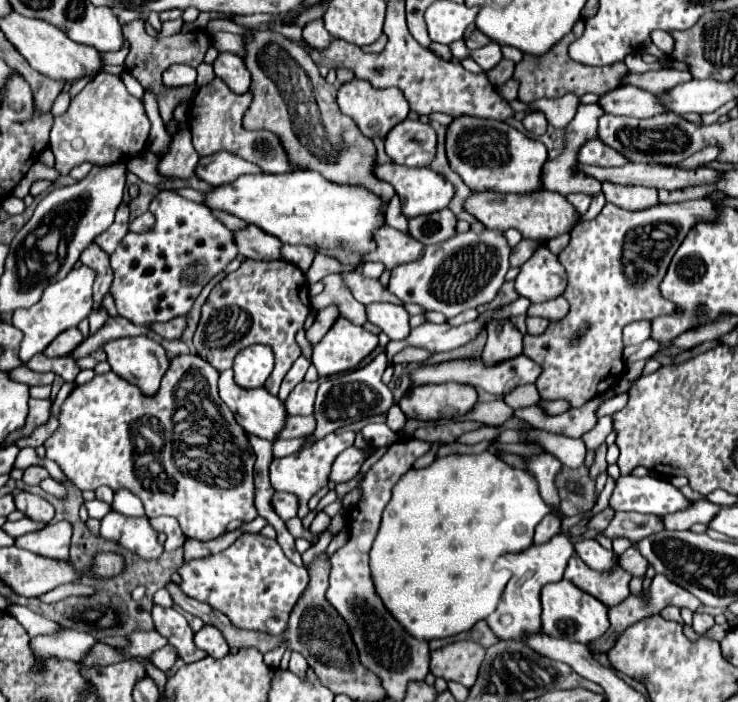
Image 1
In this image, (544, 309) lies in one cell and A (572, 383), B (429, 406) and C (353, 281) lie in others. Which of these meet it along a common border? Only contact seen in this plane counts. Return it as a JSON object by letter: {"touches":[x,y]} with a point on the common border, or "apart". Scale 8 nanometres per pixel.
{"A":{"touches":[566,312]},"B":"apart","C":"apart"}

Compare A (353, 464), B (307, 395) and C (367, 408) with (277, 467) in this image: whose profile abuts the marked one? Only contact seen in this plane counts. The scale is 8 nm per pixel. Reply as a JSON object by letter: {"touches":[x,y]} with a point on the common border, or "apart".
{"A":{"touches":[334,460]},"B":"apart","C":{"touches":[326,435]}}

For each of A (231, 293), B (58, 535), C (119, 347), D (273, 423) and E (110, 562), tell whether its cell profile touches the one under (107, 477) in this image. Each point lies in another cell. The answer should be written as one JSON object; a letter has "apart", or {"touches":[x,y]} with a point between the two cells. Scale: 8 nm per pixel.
{"A":{"touches":[207,362]},"B":"apart","C":{"touches":[138,386]},"D":{"touches":[228,407]},"E":"apart"}

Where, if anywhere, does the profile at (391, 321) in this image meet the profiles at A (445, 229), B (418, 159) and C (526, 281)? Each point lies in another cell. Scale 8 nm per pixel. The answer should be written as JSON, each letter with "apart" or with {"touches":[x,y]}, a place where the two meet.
{"A":"apart","B":"apart","C":"apart"}

